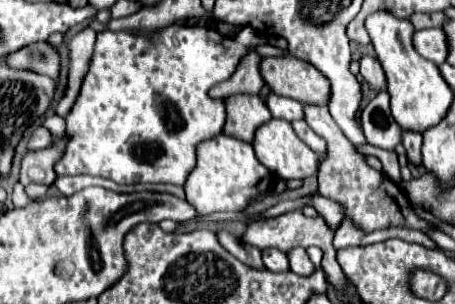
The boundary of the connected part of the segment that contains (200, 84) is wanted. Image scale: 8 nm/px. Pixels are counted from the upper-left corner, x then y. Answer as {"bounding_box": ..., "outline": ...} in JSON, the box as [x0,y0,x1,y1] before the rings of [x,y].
{"bounding_box":[55,24,267,186],"outline":[[[195,24],[167,26],[153,38],[131,32],[99,32],[91,70],[87,80],[83,80],[71,114],[65,118],[67,136],[71,140],[65,156],[55,164],[57,176],[91,174],[109,178],[117,184],[165,182],[185,186],[185,180],[197,162],[197,146],[223,132],[227,116],[225,98],[211,98],[209,90],[231,78],[241,58],[255,52],[259,44],[267,44],[267,38],[251,26],[245,26],[235,38]]]}

